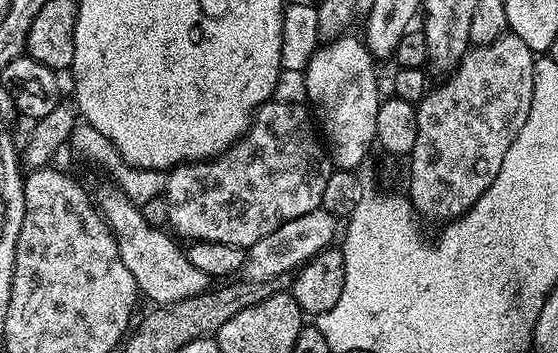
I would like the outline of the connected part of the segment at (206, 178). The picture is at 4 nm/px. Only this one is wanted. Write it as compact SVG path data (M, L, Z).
M279 97L273 98L255 111L247 131L222 154L211 159L178 163L171 168L167 172L168 184L162 196L168 207L167 226L177 236L185 235L188 241L201 239L247 249L262 237L274 233L274 229L286 221L317 210L322 204L322 193L326 189L326 181L332 176L334 164L314 126L309 108L301 103L283 103Z

